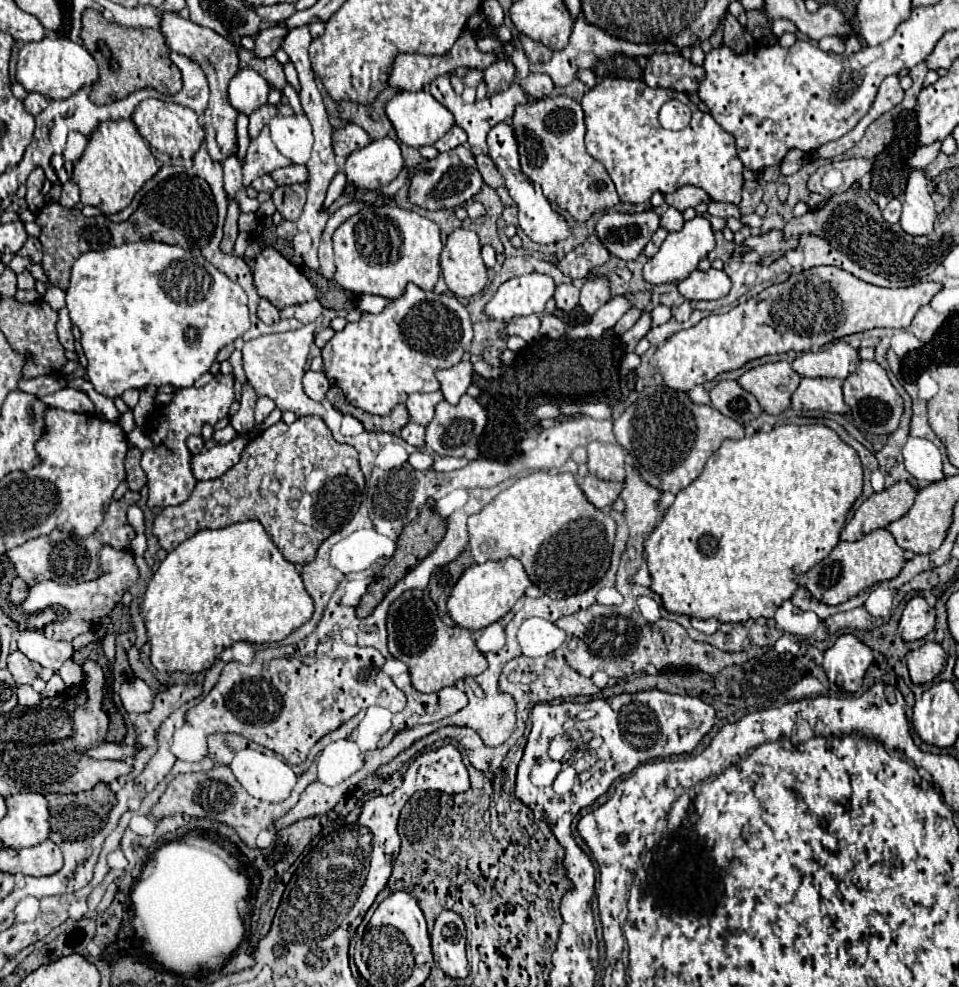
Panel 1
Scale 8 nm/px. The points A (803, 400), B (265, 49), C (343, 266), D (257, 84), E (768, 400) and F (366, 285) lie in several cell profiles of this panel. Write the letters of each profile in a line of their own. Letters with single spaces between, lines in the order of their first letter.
A
B
C F
D
E

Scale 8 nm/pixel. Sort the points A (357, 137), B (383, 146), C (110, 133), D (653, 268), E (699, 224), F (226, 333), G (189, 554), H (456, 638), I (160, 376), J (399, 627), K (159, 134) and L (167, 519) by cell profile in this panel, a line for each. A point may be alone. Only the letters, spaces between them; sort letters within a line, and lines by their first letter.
A
B
C
D E
F I
G
H J
K
L

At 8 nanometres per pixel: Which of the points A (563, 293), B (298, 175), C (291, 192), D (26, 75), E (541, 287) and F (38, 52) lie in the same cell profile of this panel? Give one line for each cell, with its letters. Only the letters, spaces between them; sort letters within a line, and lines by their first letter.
A
B
C
D F
E

